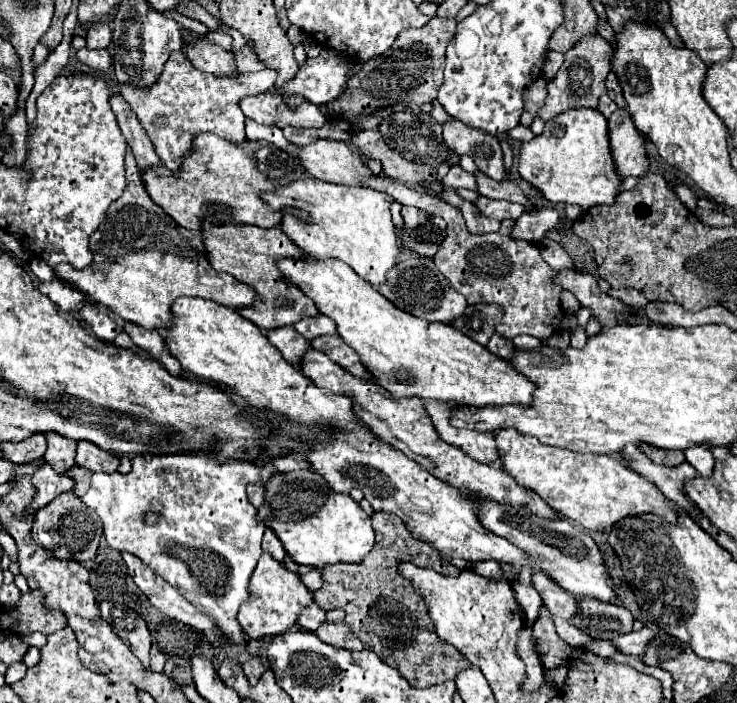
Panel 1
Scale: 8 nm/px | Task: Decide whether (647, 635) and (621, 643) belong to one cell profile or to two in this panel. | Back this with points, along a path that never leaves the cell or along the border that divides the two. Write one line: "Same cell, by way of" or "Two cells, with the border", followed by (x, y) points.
Same cell, by way of (634, 636)

